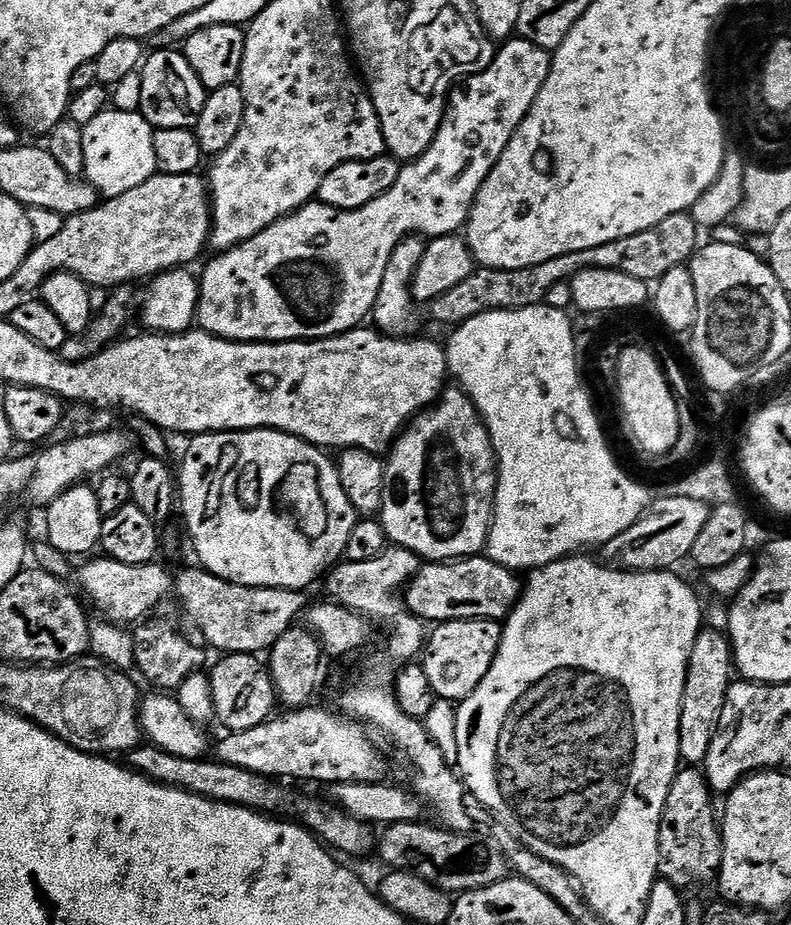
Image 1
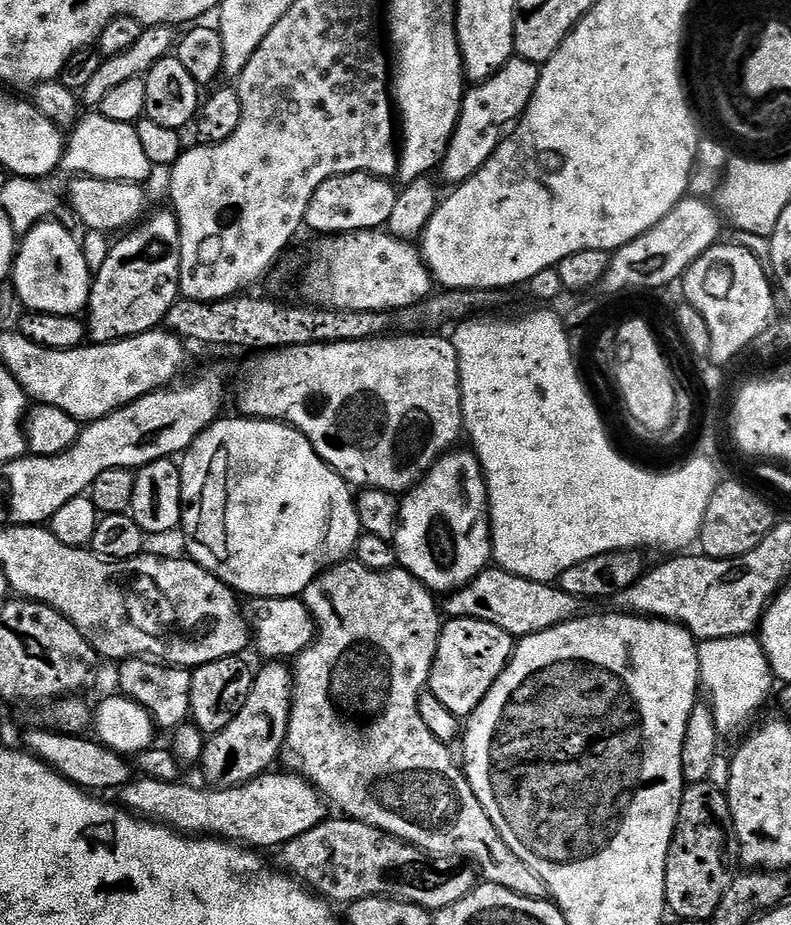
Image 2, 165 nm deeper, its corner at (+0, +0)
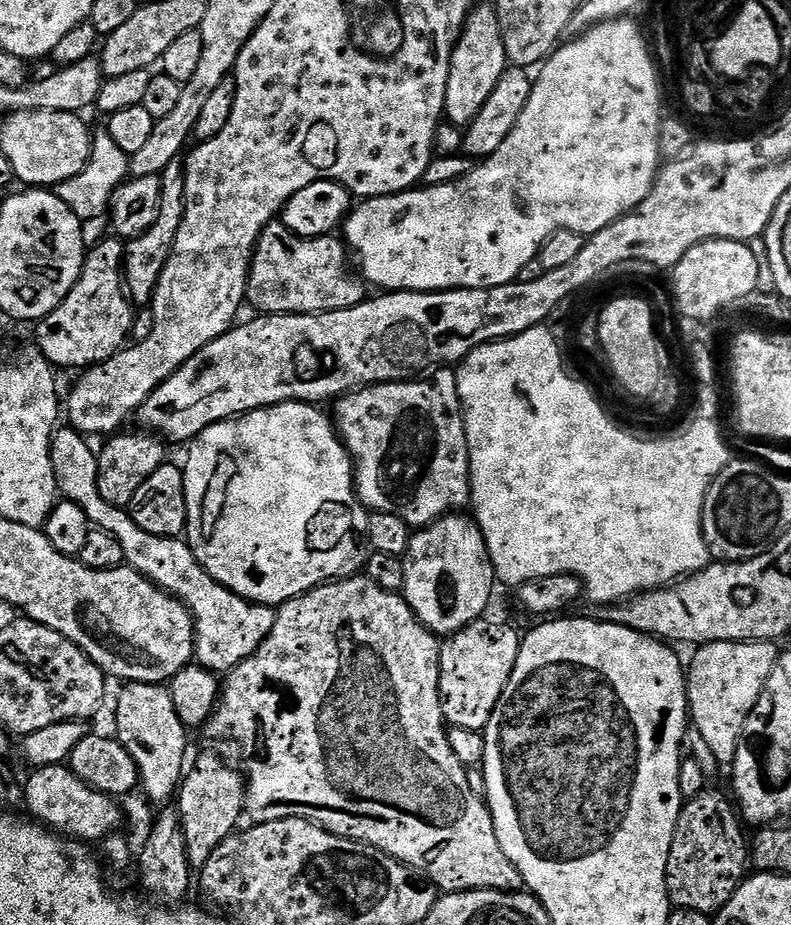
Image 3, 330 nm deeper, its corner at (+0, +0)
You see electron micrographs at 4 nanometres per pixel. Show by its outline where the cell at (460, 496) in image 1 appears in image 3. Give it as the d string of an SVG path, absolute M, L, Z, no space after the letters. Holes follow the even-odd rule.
M449 514L422 529L413 531L412 541L402 559L405 568L405 582L402 595L412 607L412 612L437 637L447 638L464 627L481 619L492 600L492 591L498 588L496 571L486 546L486 538L480 525L468 514Z

